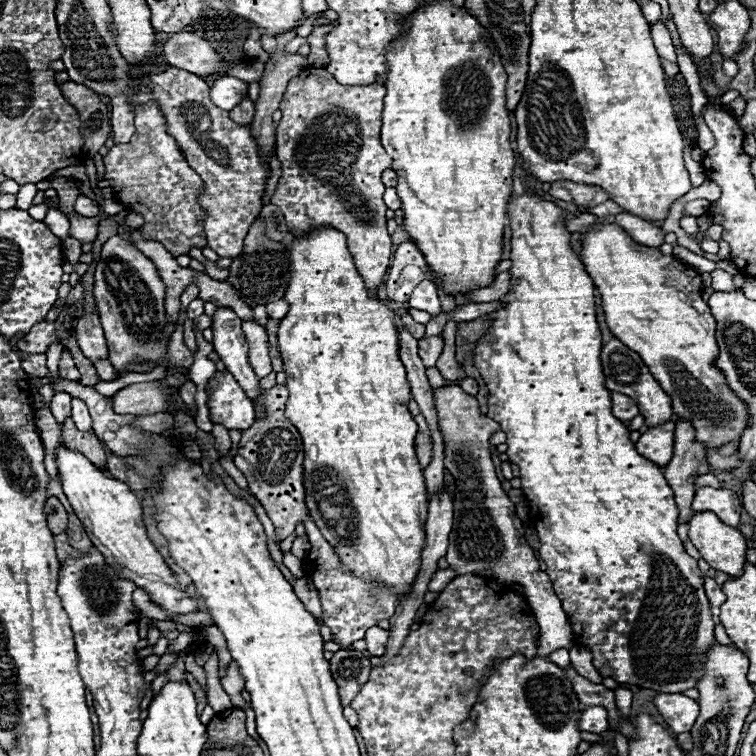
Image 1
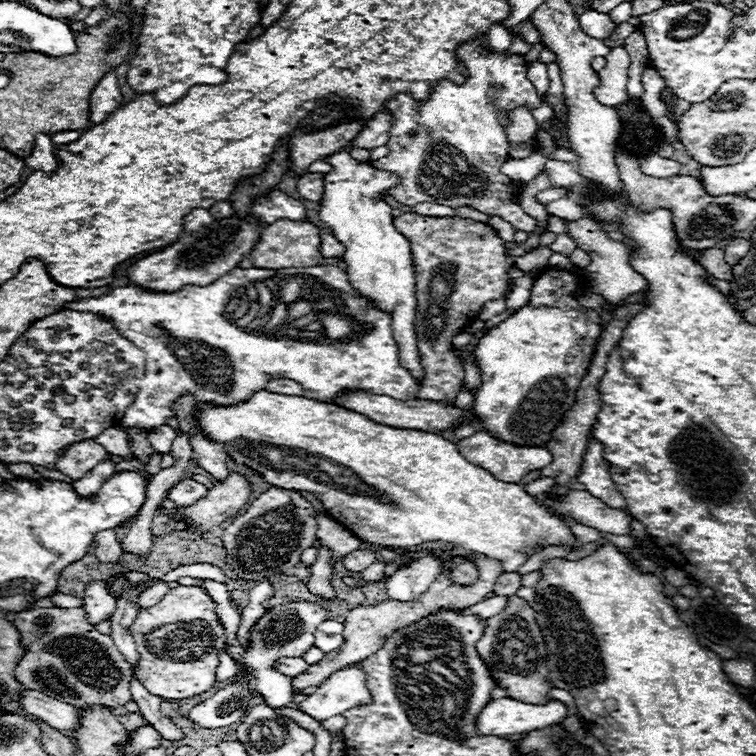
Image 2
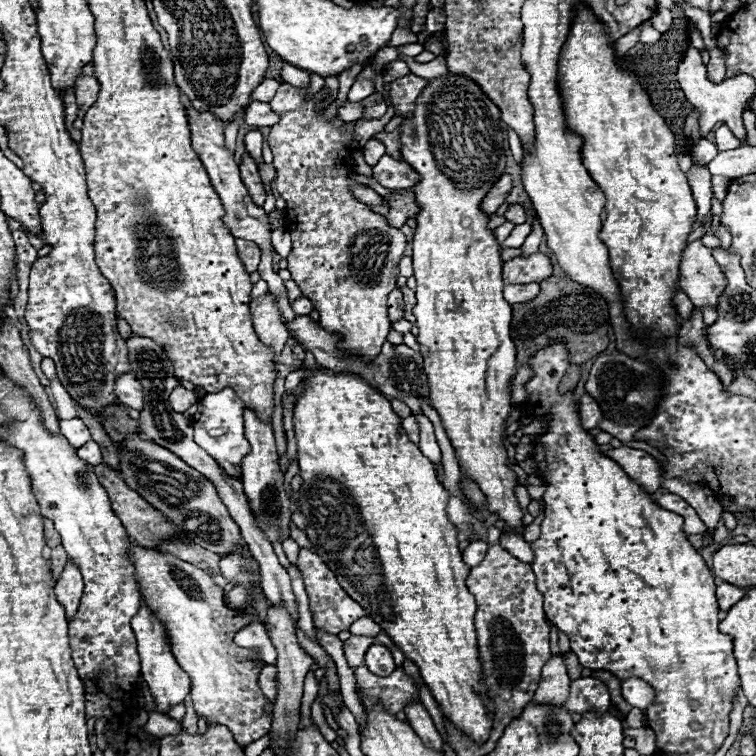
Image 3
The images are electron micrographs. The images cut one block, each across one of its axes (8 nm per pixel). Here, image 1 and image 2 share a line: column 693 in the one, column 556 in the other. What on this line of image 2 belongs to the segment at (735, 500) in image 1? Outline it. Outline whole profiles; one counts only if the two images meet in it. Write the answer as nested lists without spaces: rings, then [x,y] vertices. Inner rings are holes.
[[[572,490],[560,504],[548,498],[540,500],[540,504],[558,510],[564,516],[574,518],[580,524],[592,526],[600,532],[610,534],[628,534],[632,516],[618,508],[608,508],[600,498],[592,496],[586,490]]]

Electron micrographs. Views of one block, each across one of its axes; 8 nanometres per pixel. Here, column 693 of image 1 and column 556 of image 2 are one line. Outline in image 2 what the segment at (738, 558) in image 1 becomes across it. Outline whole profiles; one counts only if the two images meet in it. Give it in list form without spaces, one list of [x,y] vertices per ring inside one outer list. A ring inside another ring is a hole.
[[[266,390],[256,392],[256,396],[238,406],[208,406],[198,412],[198,420],[202,430],[212,440],[232,446],[228,448],[232,460],[258,470],[272,486],[312,492],[328,512],[342,514],[344,528],[352,530],[368,544],[408,548],[422,542],[442,540],[462,546],[470,552],[498,558],[502,562],[503,572],[516,572],[516,568],[528,560],[528,550],[534,544],[574,542],[568,524],[562,518],[552,516],[548,508],[526,494],[522,486],[500,482],[488,470],[470,464],[458,454],[456,444],[438,434],[382,426],[336,404],[304,396],[272,394]]]

